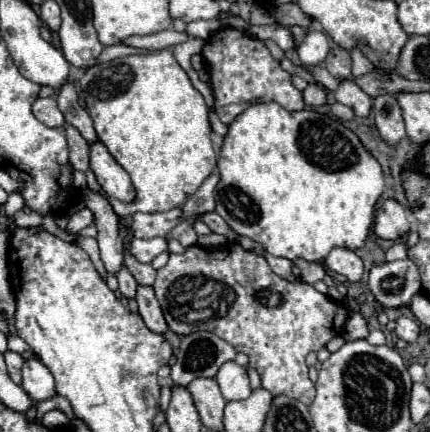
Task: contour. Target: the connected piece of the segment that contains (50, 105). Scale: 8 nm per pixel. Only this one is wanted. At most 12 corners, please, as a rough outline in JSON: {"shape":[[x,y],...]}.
{"shape":[[55,97],[37,99],[33,115],[47,127],[65,125]]}

